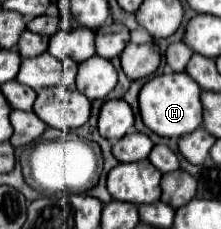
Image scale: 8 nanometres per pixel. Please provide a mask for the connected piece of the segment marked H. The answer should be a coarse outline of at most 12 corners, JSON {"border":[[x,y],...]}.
{"border":[[187,73],[149,79],[143,123],[161,137],[203,123],[201,89]]}

